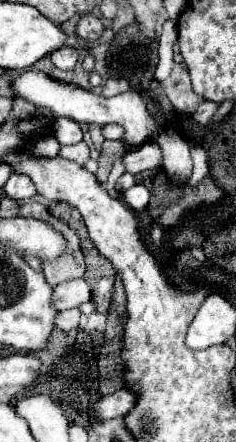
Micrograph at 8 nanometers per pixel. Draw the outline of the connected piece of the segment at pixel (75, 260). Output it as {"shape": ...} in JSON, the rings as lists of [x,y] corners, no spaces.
{"shape":[[[59,218],[51,224],[57,230],[63,230],[63,234],[67,234],[65,238],[69,240],[69,246],[65,250],[67,254],[63,254],[61,260],[57,260],[55,264],[53,262],[41,264],[43,270],[45,270],[45,280],[49,282],[49,286],[59,286],[61,282],[71,280],[71,278],[83,278],[85,276],[85,258],[83,258],[83,252],[81,252],[79,234]]]}

